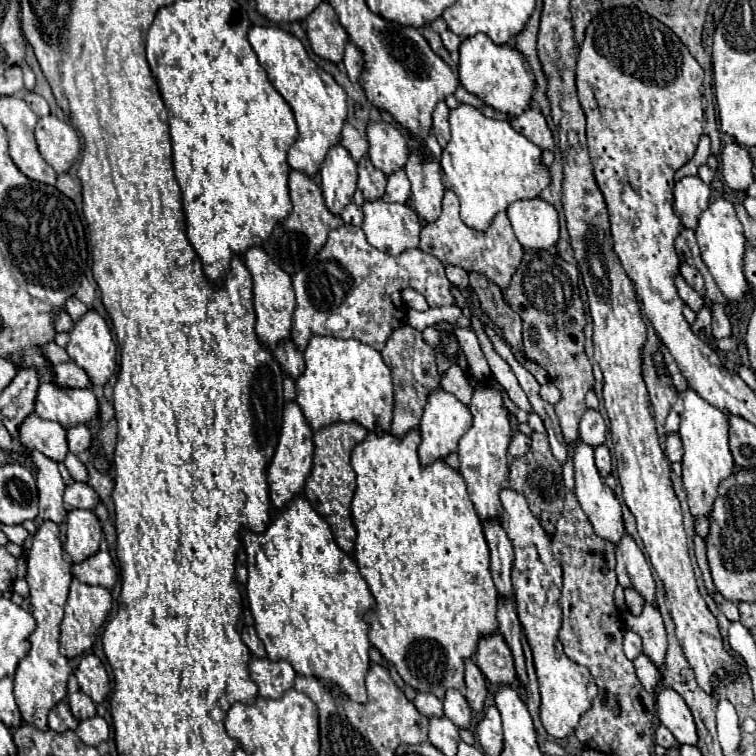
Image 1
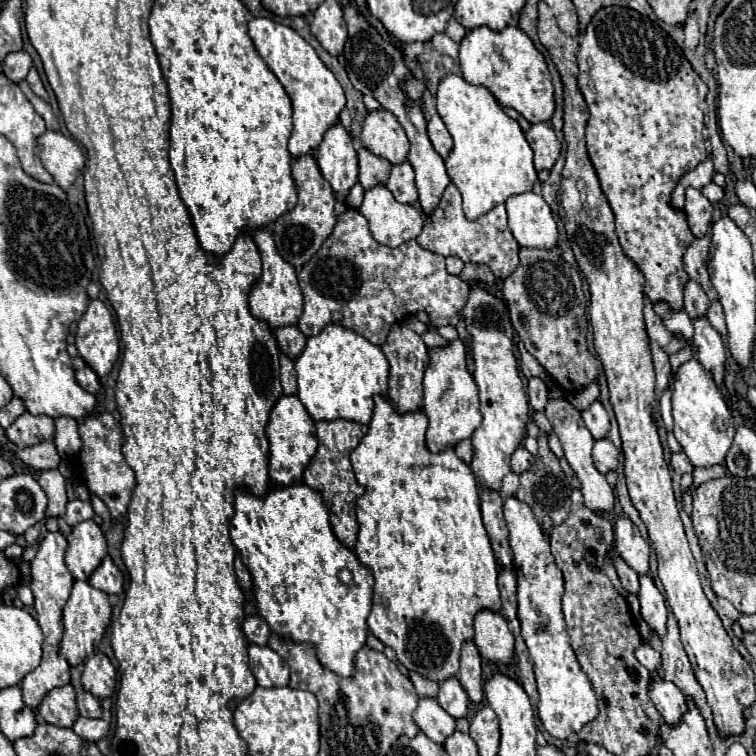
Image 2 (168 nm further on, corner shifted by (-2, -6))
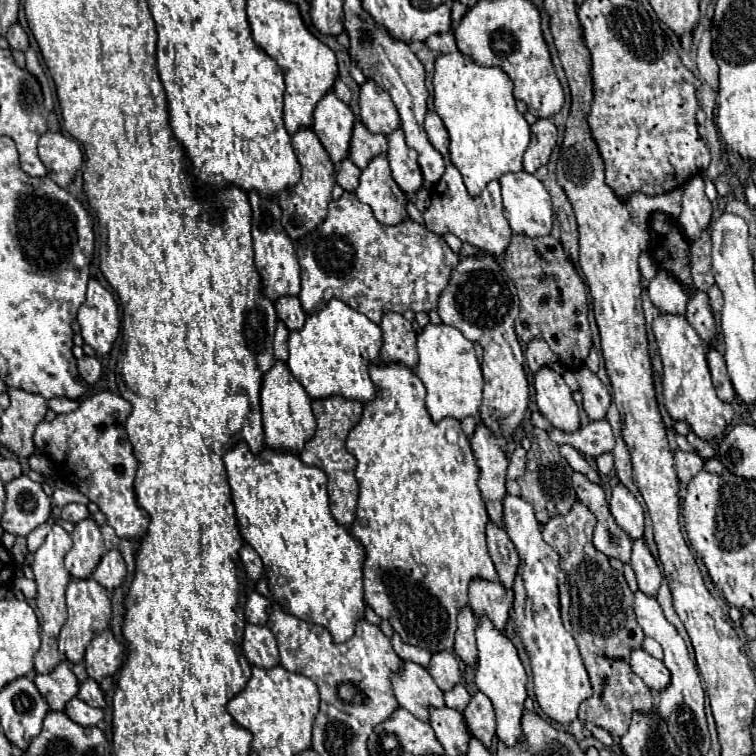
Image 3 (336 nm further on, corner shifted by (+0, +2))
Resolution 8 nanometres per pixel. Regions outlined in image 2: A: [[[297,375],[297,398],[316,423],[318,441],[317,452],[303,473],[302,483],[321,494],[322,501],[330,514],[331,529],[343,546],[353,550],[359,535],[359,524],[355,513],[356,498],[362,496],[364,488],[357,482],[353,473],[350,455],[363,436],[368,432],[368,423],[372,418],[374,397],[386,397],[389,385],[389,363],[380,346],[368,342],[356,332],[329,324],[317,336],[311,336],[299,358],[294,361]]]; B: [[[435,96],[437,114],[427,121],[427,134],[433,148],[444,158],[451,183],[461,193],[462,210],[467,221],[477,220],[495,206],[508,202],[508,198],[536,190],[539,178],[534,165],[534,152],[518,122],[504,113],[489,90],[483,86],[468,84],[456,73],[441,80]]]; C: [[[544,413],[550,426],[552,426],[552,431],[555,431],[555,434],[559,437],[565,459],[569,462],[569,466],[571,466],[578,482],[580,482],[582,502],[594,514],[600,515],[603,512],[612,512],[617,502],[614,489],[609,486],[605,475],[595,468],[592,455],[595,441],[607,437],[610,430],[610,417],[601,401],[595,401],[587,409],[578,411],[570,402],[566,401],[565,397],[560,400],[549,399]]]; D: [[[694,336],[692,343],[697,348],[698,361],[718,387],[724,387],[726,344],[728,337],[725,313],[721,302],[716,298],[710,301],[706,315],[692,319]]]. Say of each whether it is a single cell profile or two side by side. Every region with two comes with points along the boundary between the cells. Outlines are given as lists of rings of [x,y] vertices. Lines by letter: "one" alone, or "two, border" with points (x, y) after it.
A: two, border (316, 423), (323, 419), (341, 418), (367, 425)
B: two, border (437, 112), (453, 142), (446, 159)
C: two, border (580, 411), (579, 415), (584, 426), (595, 440)
D: two, border (706, 314), (710, 325), (724, 340)

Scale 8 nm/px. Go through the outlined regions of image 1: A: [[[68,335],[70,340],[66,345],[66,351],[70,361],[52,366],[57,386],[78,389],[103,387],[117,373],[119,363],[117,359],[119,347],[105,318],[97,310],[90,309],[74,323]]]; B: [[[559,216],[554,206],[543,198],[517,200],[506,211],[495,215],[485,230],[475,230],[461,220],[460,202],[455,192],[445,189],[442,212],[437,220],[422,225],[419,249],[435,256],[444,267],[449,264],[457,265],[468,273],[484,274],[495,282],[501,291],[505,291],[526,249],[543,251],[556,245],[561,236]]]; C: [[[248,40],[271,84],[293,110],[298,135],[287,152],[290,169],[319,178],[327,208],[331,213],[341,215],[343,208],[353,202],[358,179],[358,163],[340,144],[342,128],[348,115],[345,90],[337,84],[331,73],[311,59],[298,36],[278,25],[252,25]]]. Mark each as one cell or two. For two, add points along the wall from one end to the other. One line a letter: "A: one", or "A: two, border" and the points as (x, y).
A: two, border (70, 361), (74, 361), (87, 374), (92, 385)
B: two, border (506, 211), (512, 231), (524, 250)
C: two, border (339, 143), (337, 142), (324, 155), (317, 176)

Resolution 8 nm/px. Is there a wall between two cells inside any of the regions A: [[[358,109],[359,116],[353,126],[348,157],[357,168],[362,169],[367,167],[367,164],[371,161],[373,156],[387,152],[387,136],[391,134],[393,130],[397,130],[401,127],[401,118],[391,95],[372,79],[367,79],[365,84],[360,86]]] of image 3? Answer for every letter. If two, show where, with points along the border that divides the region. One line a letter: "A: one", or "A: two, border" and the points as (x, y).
A: two, border (358, 120), (374, 133), (382, 133), (386, 137)

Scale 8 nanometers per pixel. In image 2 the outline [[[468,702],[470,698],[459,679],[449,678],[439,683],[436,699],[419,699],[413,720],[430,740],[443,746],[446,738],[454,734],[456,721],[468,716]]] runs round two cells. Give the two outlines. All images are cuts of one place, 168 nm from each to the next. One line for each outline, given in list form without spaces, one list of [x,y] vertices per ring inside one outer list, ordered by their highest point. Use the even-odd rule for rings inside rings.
[[[449,678],[439,683],[437,701],[449,716],[459,721],[468,716],[467,704],[470,702],[467,692],[461,686],[459,679]]]
[[[419,699],[413,720],[430,740],[440,746],[443,746],[446,738],[452,736],[456,730],[455,718],[441,708],[437,699]]]

